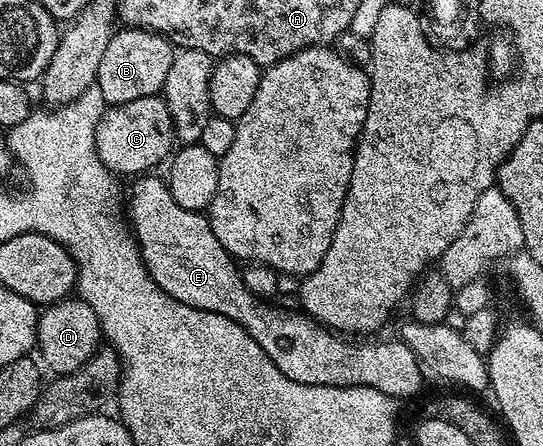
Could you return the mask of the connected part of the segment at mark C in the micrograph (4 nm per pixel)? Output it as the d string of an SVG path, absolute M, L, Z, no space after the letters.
M162 96L133 99L133 103L112 105L103 111L103 118L95 125L95 146L101 163L110 173L143 175L158 161L166 162L176 144L171 128L171 116Z

